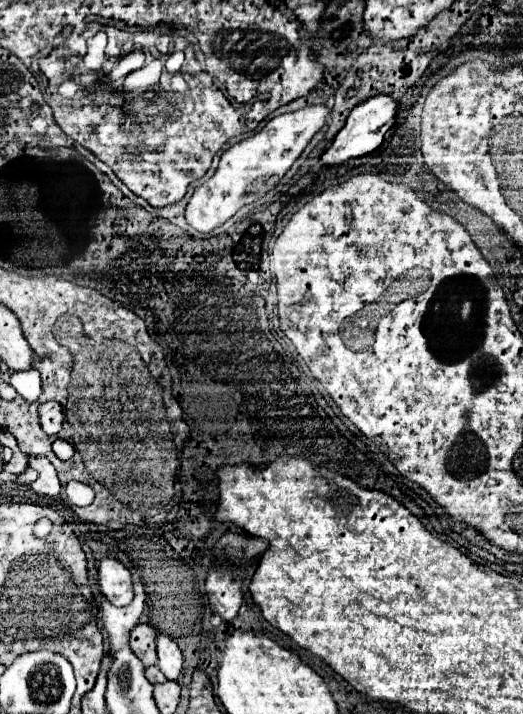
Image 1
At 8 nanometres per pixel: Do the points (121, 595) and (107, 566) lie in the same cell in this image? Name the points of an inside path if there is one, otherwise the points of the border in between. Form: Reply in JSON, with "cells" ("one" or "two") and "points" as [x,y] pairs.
{"cells":"one","points":[[114,587]]}

